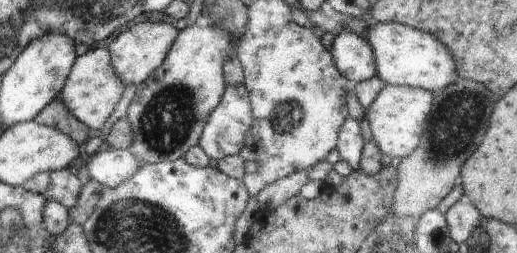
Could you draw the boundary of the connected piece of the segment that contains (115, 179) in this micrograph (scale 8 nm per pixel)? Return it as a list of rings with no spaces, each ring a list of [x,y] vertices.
[[[109,146],[86,158],[92,178],[105,187],[116,188],[131,179],[141,169],[132,149],[119,149]]]

